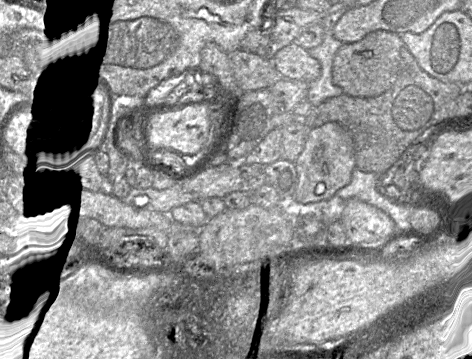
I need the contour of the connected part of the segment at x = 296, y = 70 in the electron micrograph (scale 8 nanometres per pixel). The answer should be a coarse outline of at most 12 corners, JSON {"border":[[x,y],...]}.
{"border":[[291,43],[272,59],[282,78],[312,82],[320,63]]}

